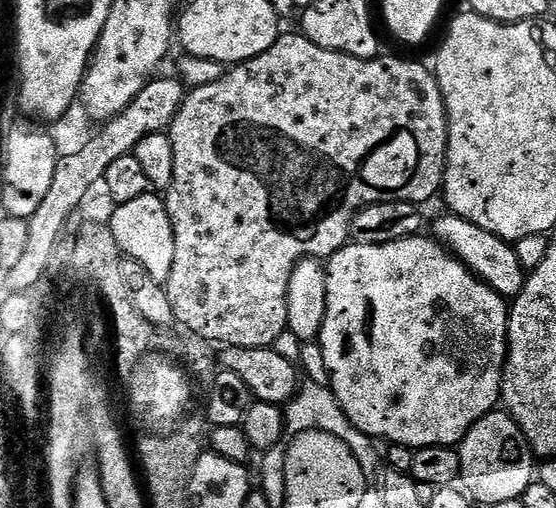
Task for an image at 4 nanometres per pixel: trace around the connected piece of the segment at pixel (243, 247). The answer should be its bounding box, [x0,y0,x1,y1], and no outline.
[165,35,447,348]

